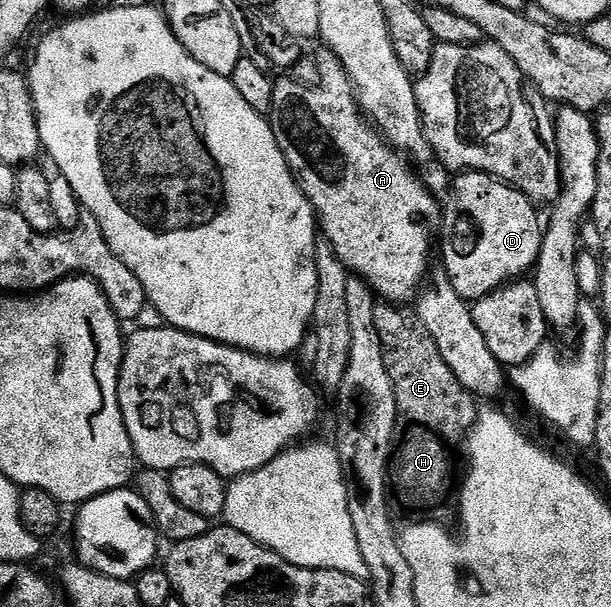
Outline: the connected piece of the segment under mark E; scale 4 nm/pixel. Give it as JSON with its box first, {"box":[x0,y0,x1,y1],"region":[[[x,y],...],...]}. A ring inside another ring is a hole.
{"box":[374,303,478,442],"region":[[[391,303],[377,304],[374,311],[374,324],[378,326],[378,339],[382,339],[382,351],[386,359],[386,371],[390,375],[390,383],[394,383],[394,399],[396,409],[401,418],[404,417],[412,427],[430,429],[437,437],[444,438],[445,442],[463,442],[476,426],[476,414],[478,412],[478,401],[473,394],[469,393],[462,383],[446,367],[446,359],[442,359],[442,354],[438,352],[434,339],[430,339],[430,331],[421,323],[419,317],[411,312],[403,313],[403,308]]]}

